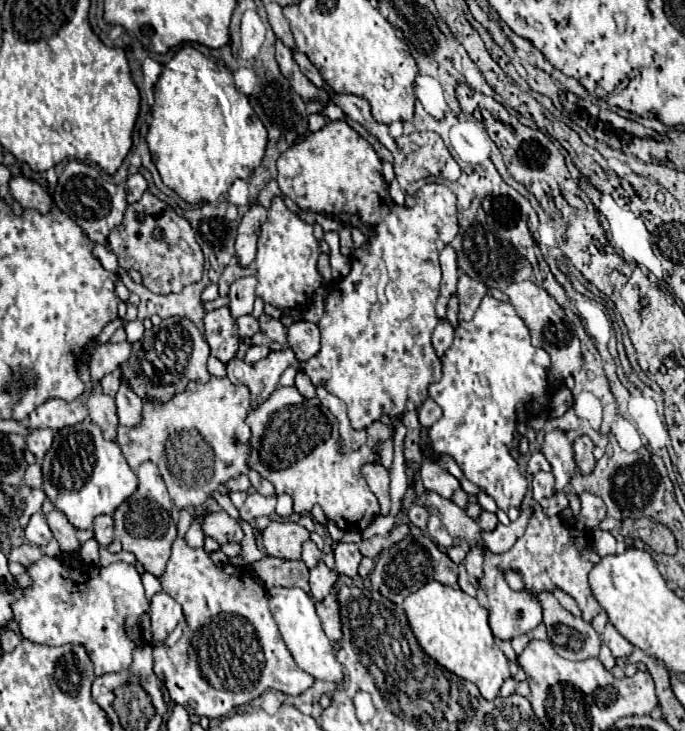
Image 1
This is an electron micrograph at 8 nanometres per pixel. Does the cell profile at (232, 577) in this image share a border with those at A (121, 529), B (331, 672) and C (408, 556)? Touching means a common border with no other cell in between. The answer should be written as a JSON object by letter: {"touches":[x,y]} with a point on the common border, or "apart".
{"A":{"touches":[169,556]},"B":{"touches":[283,640]},"C":"apart"}

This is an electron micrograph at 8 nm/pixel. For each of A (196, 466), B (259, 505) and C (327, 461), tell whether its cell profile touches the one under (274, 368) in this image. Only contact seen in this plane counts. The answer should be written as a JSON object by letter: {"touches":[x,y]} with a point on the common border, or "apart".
{"A":{"touches":[246,386]},"B":"apart","C":{"touches":[267,398]}}

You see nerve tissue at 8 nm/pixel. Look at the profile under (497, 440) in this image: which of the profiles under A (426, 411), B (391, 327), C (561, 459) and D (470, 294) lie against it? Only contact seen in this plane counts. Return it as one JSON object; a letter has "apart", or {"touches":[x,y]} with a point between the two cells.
{"A":{"touches":[439,407]},"B":{"touches":[439,378]},"C":"apart","D":{"touches":[475,310]}}

